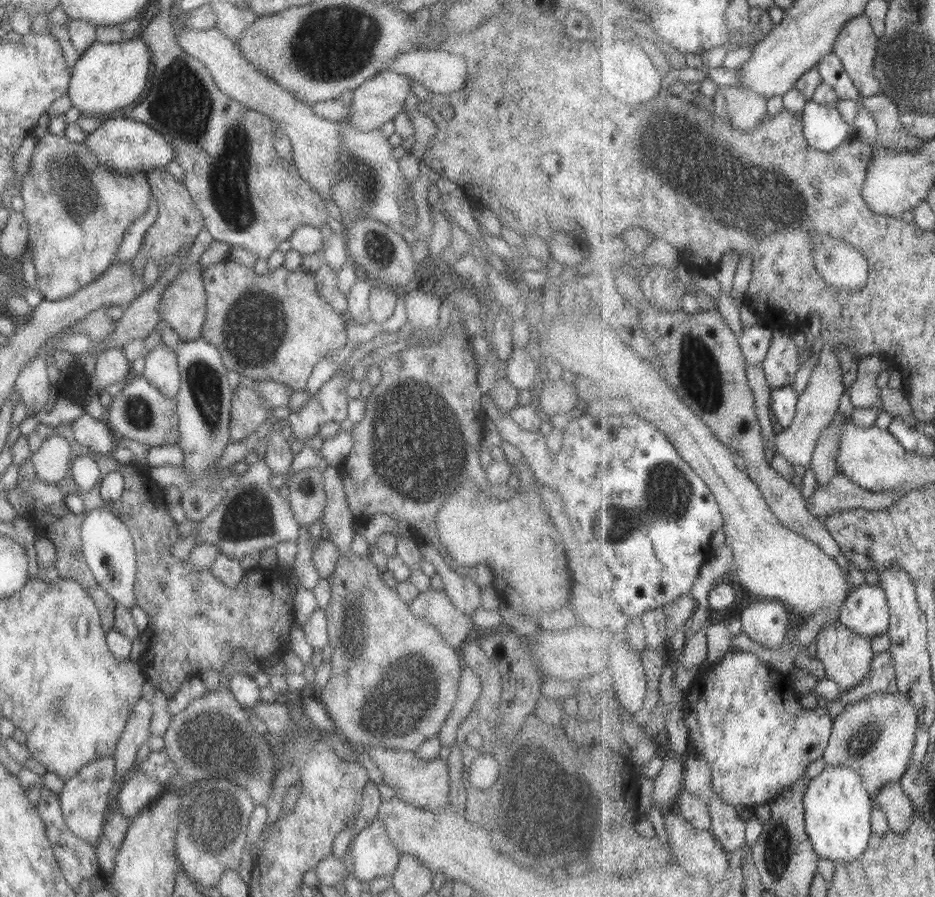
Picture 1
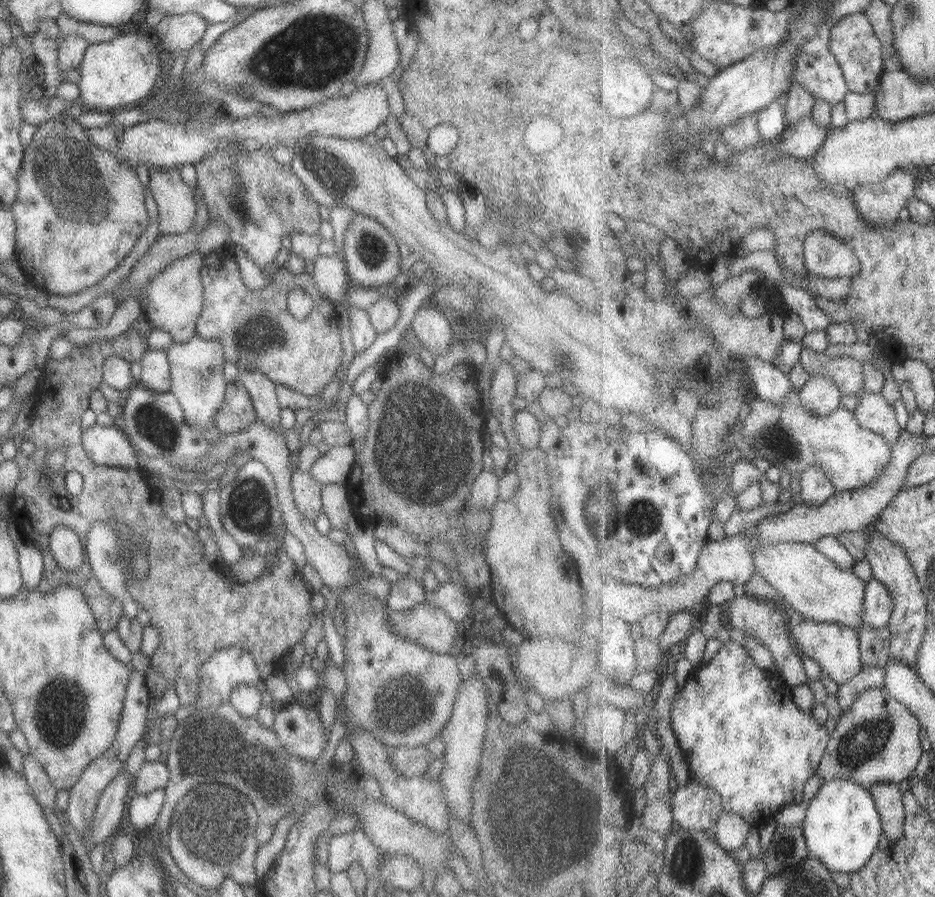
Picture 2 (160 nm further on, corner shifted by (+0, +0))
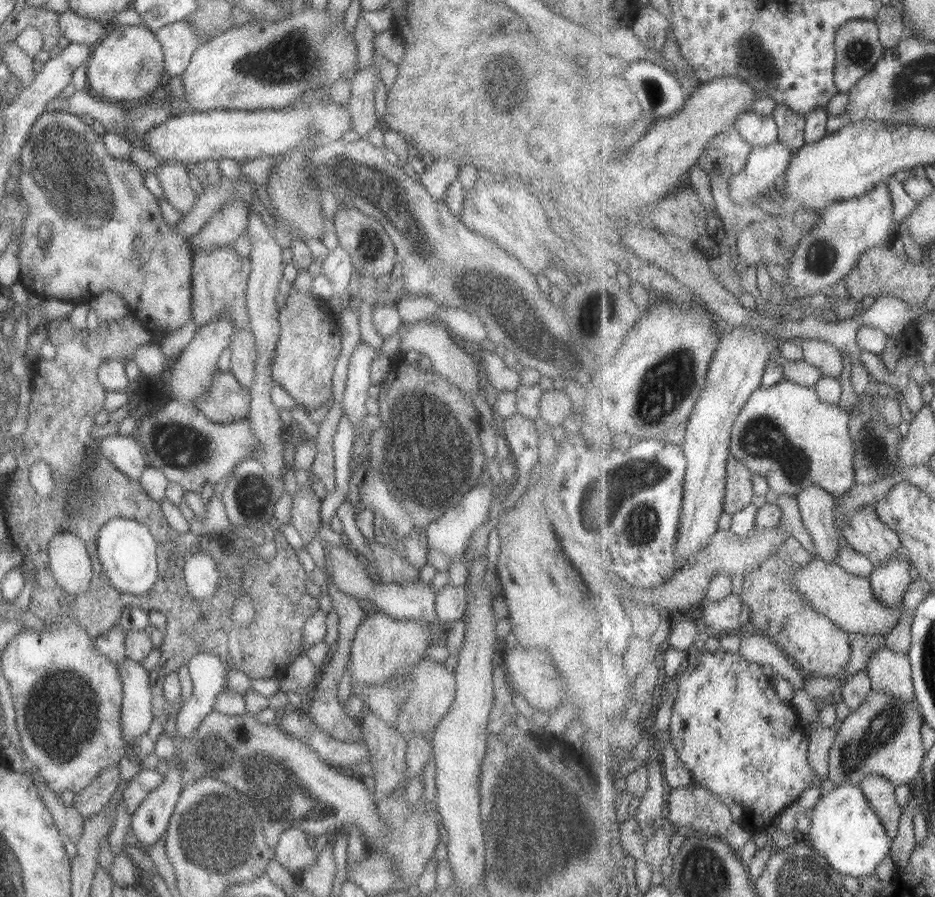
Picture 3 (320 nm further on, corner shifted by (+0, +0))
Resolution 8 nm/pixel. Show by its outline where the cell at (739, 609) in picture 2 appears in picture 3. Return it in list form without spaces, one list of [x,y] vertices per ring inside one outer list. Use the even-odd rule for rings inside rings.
[[[736,594],[719,601],[706,599],[702,604],[704,626],[713,629],[718,635],[738,633],[743,627],[739,622],[742,601],[740,595]]]

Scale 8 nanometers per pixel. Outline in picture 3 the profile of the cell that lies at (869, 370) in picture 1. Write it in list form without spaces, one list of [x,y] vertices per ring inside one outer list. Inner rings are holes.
[[[801,340],[804,361],[819,368],[825,376],[829,375],[840,380],[843,372],[843,352],[837,346],[825,340]]]

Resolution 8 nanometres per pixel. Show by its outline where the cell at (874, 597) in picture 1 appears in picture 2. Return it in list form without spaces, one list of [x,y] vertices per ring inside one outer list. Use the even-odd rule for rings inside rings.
[[[875,578],[867,581],[863,625],[873,626],[873,628],[888,627],[895,605],[893,595],[887,585]]]

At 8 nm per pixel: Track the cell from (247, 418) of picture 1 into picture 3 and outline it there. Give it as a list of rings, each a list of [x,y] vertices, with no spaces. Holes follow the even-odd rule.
[[[217,369],[211,376],[207,392],[195,398],[192,404],[211,423],[229,423],[246,419],[249,392],[242,388],[228,371]]]

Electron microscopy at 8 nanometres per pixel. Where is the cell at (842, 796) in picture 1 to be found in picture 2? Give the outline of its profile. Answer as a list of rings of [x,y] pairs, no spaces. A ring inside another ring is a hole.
[[[841,778],[825,782],[817,796],[808,802],[803,826],[810,856],[819,858],[831,873],[848,875],[867,867],[883,834],[882,816],[870,789]]]

